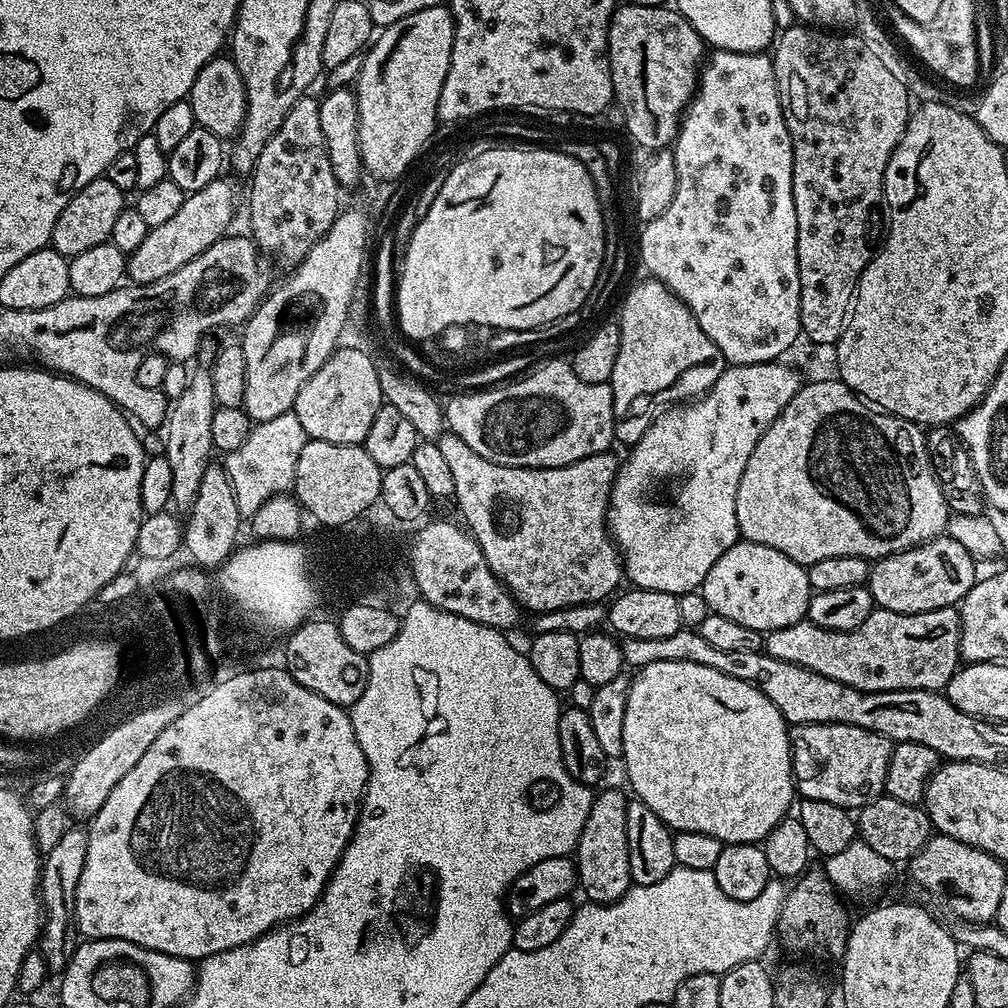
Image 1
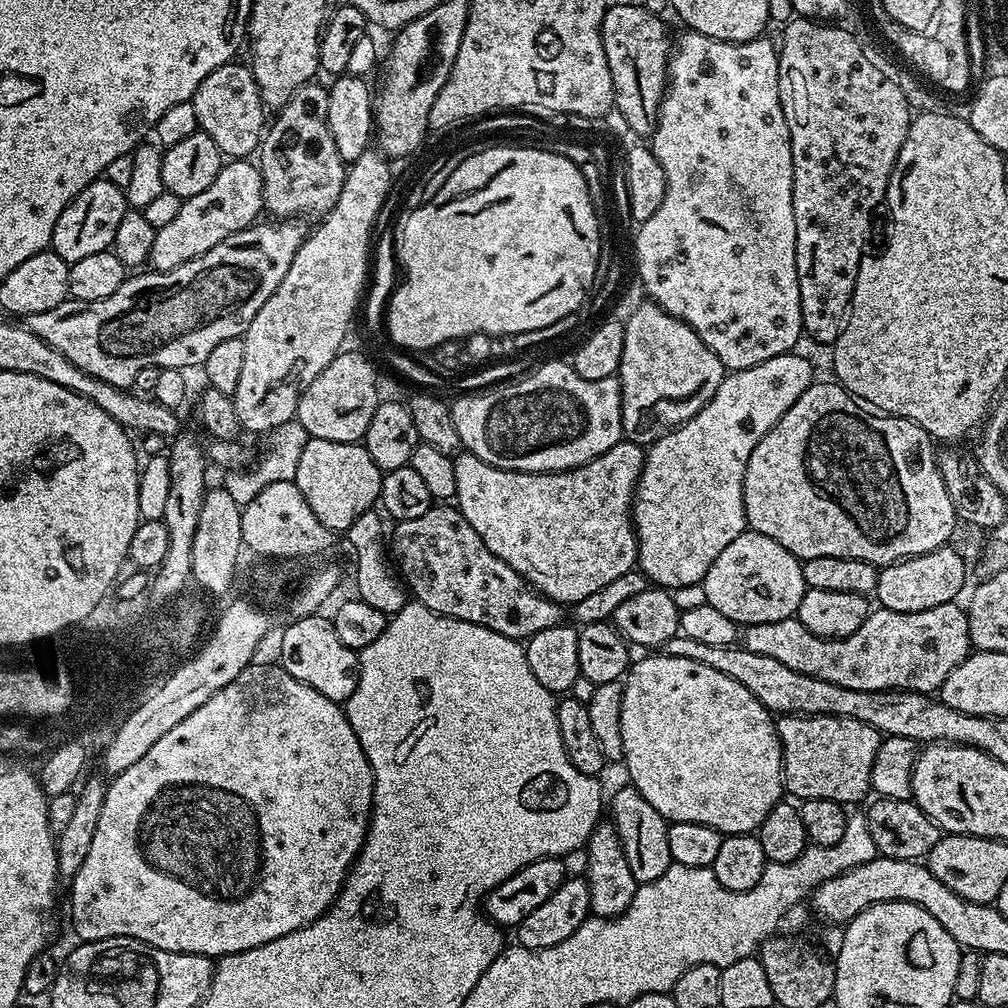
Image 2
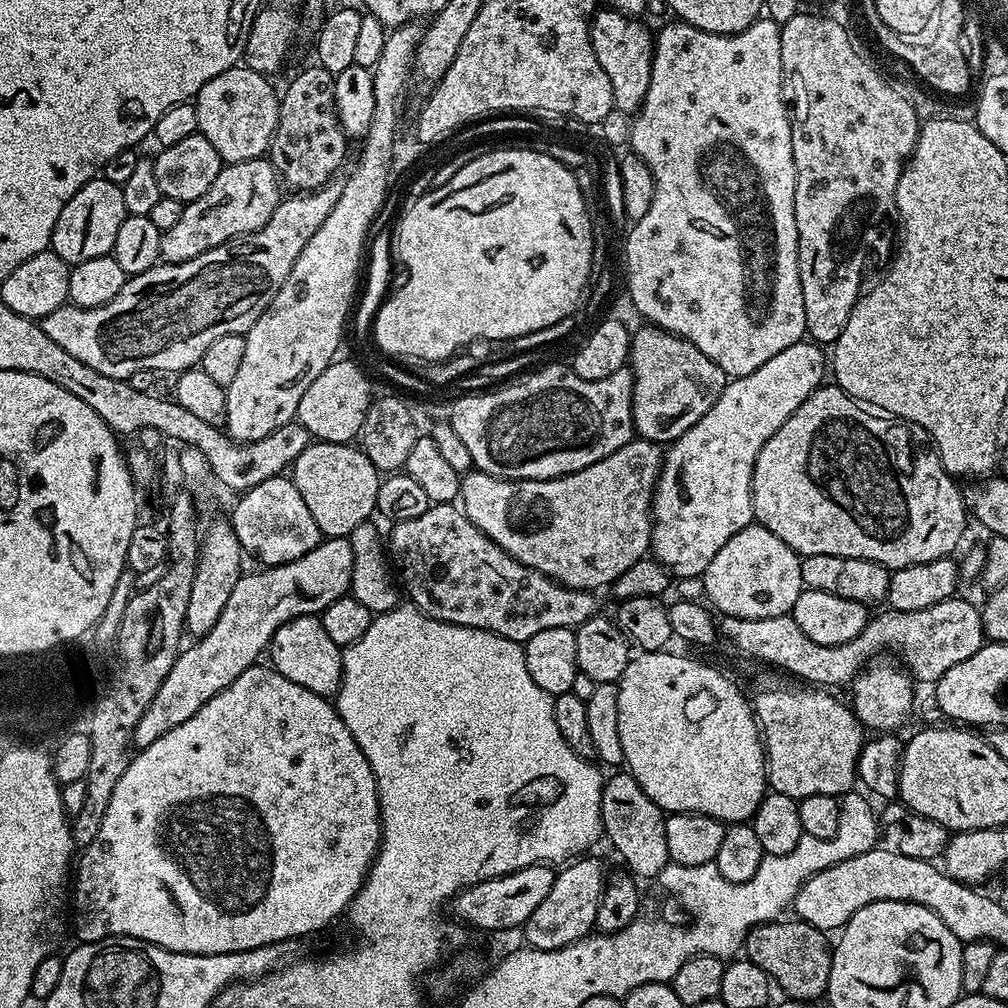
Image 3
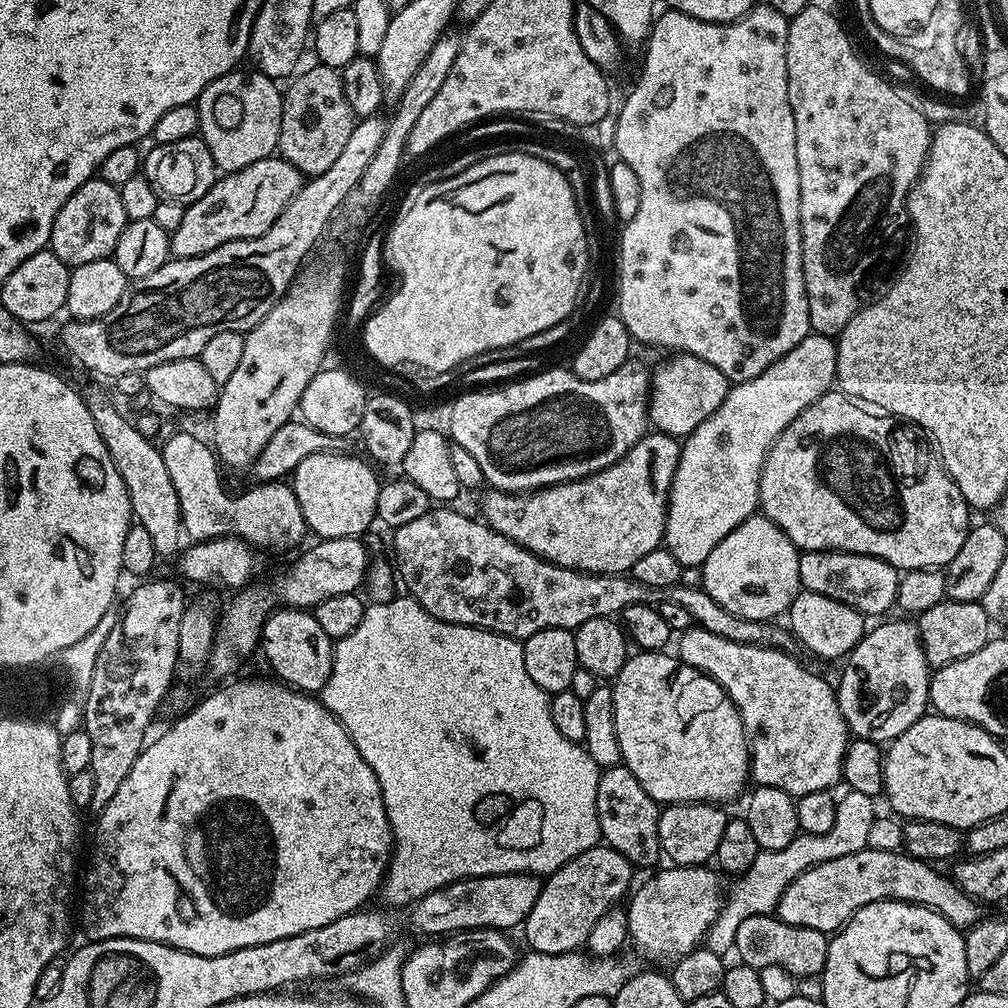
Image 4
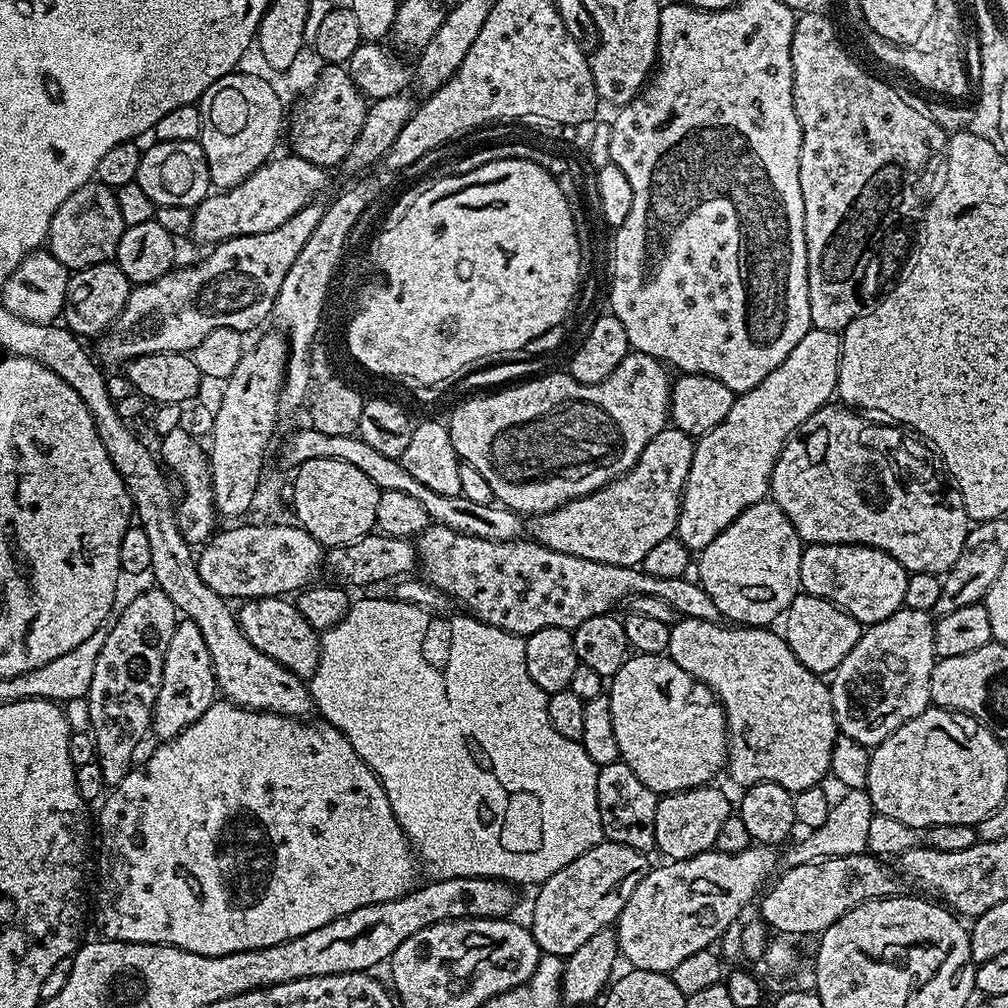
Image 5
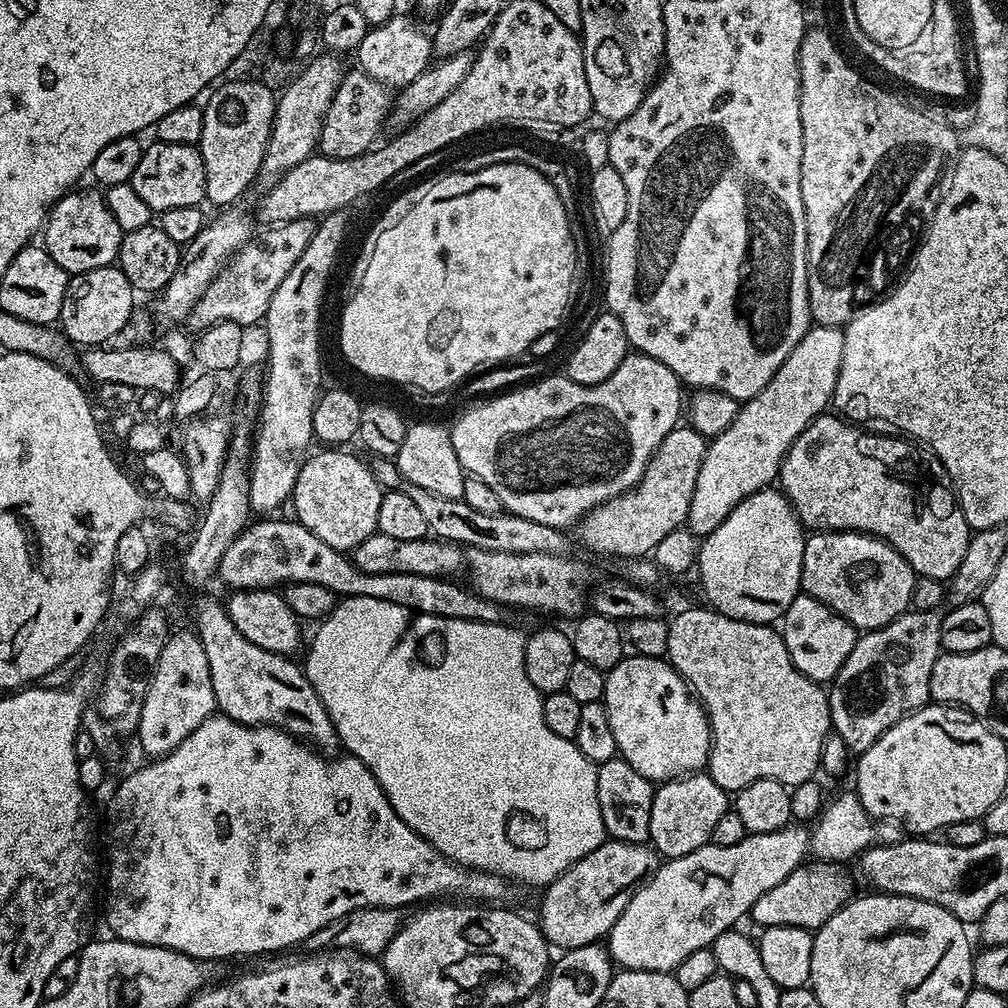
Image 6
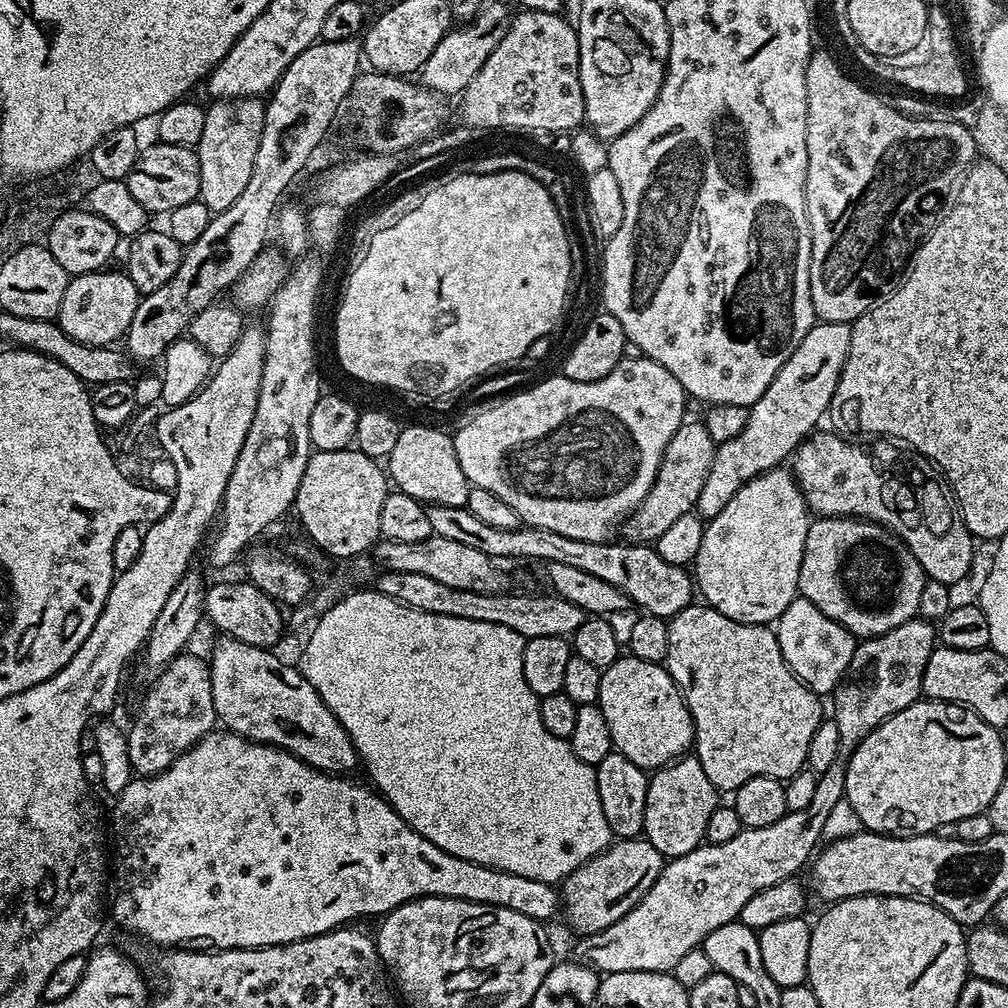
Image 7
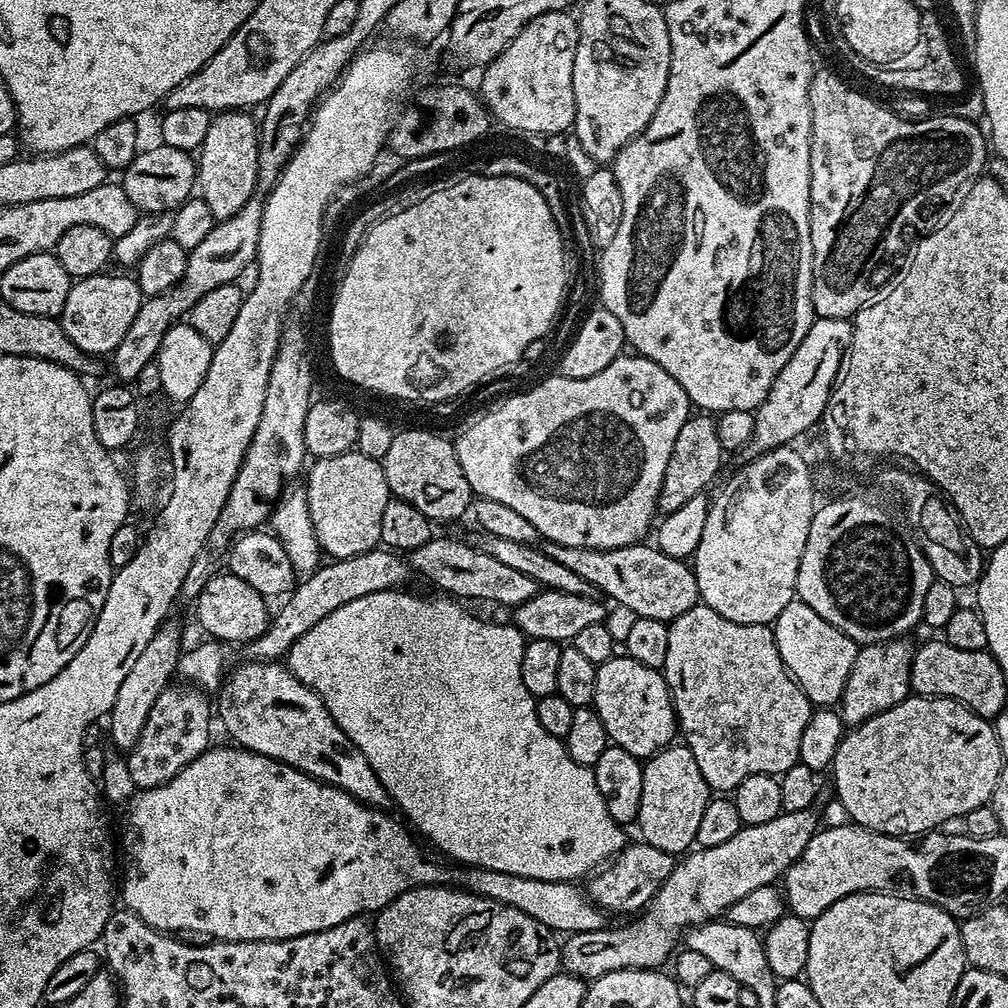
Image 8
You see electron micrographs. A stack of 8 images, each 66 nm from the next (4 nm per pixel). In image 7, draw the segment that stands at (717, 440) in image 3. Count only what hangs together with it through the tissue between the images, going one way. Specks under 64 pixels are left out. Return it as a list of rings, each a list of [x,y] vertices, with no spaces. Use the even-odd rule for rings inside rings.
[[[813,323],[806,338],[798,342],[794,354],[790,354],[778,374],[774,374],[774,382],[766,386],[766,394],[748,409],[748,421],[742,426],[742,434],[718,445],[710,474],[706,474],[706,486],[702,486],[695,506],[705,521],[713,520],[747,480],[781,467],[803,440],[817,431],[819,424],[816,423],[823,418],[824,411],[831,409],[840,371],[850,350],[851,333],[851,327],[846,324]]]

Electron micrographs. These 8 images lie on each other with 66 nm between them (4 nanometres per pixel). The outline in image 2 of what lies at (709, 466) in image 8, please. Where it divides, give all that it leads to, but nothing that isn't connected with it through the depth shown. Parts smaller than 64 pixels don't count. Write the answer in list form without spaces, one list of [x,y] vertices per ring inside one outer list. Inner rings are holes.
[[[621,439],[620,443],[610,446],[610,450],[606,450],[606,454],[598,454],[598,458],[577,468],[568,468],[564,472],[511,472],[505,468],[490,466],[490,462],[482,462],[482,458],[478,458],[473,452],[464,450],[452,461],[454,482],[456,483],[454,504],[464,515],[466,522],[470,522],[470,526],[474,526],[478,538],[482,538],[482,542],[486,542],[486,550],[490,550],[490,554],[494,554],[502,562],[506,562],[506,566],[510,566],[527,584],[532,585],[537,592],[550,598],[555,604],[571,606],[582,602],[582,598],[588,597],[589,594],[602,590],[602,586],[614,582],[614,578],[622,578],[622,574],[633,571],[637,567],[638,549],[636,528],[632,524],[632,497],[636,495],[636,483],[644,465],[644,453],[645,449],[641,445],[634,444],[631,440]]]

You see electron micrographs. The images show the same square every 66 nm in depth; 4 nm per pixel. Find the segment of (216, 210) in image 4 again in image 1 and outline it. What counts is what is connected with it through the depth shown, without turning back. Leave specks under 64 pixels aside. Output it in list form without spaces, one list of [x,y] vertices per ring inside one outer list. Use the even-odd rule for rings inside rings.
[[[227,178],[210,182],[206,190],[185,195],[181,209],[174,218],[162,222],[162,226],[149,228],[142,246],[134,250],[126,260],[126,276],[133,285],[150,284],[174,274],[186,262],[198,258],[214,242],[218,242],[229,231],[236,216],[236,188]]]

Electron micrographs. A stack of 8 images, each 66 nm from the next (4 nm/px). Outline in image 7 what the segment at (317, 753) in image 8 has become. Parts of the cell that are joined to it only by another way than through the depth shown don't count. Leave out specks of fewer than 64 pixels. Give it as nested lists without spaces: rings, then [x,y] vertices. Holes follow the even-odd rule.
[[[221,635],[219,639],[212,648],[212,656],[210,655],[212,693],[216,719],[227,731],[237,732],[239,736],[256,740],[259,744],[272,744],[323,772],[348,774],[352,767],[357,767],[358,757],[352,740],[338,722],[338,718],[334,718],[332,711],[324,705],[314,686],[306,682],[299,667],[292,665],[291,668],[286,661],[275,656],[275,651],[250,646],[233,636]]]

